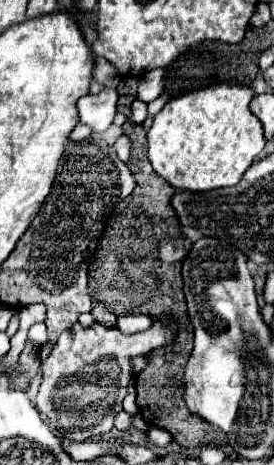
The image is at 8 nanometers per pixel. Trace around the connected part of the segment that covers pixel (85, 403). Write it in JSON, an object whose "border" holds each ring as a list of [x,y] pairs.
{"border":[[[169,319],[153,321],[151,329],[137,335],[125,335],[119,329],[109,329],[99,323],[85,329],[75,323],[71,329],[61,333],[57,345],[43,361],[43,383],[37,393],[39,413],[51,427],[63,433],[67,441],[87,441],[111,431],[113,419],[121,411],[127,385],[133,377],[131,359],[173,341],[177,331],[179,325]]]}

